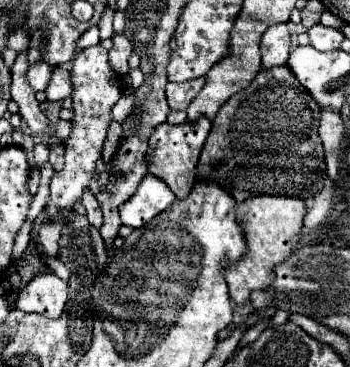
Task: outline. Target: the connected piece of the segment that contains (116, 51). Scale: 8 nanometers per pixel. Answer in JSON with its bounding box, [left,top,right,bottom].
[108,35,132,75]

